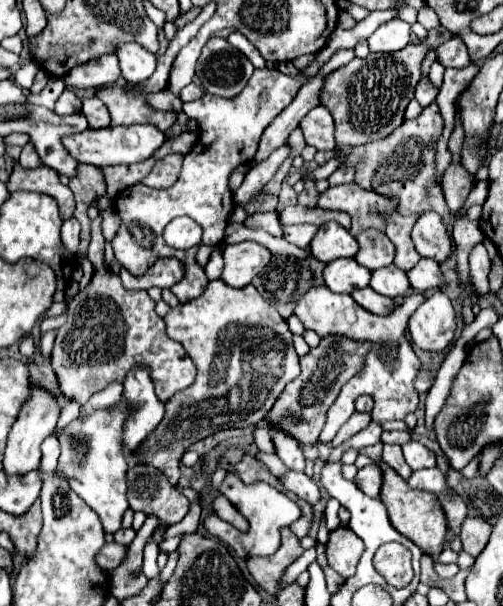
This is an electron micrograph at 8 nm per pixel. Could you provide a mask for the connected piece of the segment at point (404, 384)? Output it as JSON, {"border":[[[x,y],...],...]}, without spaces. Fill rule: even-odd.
{"border":[[[325,285],[323,287],[313,287],[309,289],[301,301],[295,307],[295,315],[301,319],[301,323],[305,325],[305,329],[315,331],[321,337],[329,337],[329,335],[343,335],[351,341],[369,341],[371,349],[365,355],[365,365],[363,369],[351,377],[337,401],[333,403],[333,407],[327,413],[327,423],[319,435],[319,439],[323,443],[329,443],[335,433],[339,431],[339,427],[351,417],[351,413],[355,411],[355,399],[359,395],[371,393],[375,407],[373,407],[373,421],[389,421],[389,419],[405,419],[405,415],[413,413],[419,405],[419,393],[413,387],[413,381],[419,373],[419,369],[423,369],[419,357],[415,355],[405,329],[407,329],[407,321],[411,317],[411,313],[423,303],[423,295],[407,295],[403,305],[399,305],[399,309],[395,309],[391,315],[387,317],[379,317],[373,313],[367,313],[363,307],[359,307],[351,295],[337,295],[333,291],[329,291]]]}

